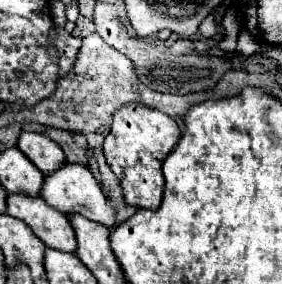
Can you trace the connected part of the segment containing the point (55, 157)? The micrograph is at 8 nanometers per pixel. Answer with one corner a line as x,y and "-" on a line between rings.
20,132
20,136
18,136
18,148
44,174
54,172
66,160
62,148
52,138
48,138
42,132

